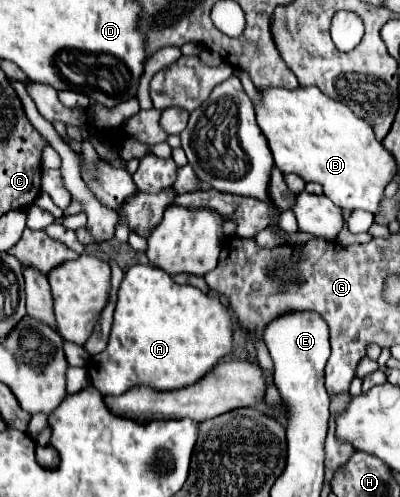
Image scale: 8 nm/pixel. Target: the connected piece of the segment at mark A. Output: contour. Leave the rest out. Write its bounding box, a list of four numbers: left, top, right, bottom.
[88,264,232,396]

